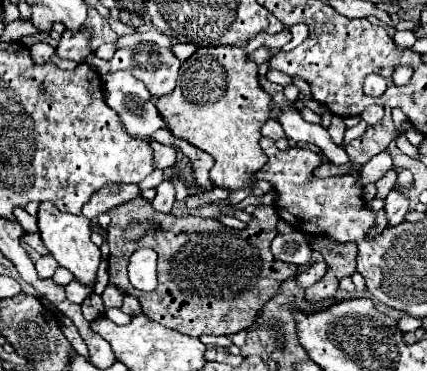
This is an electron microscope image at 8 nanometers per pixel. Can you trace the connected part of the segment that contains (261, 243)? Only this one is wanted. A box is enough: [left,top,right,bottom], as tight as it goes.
[109,197,297,335]

